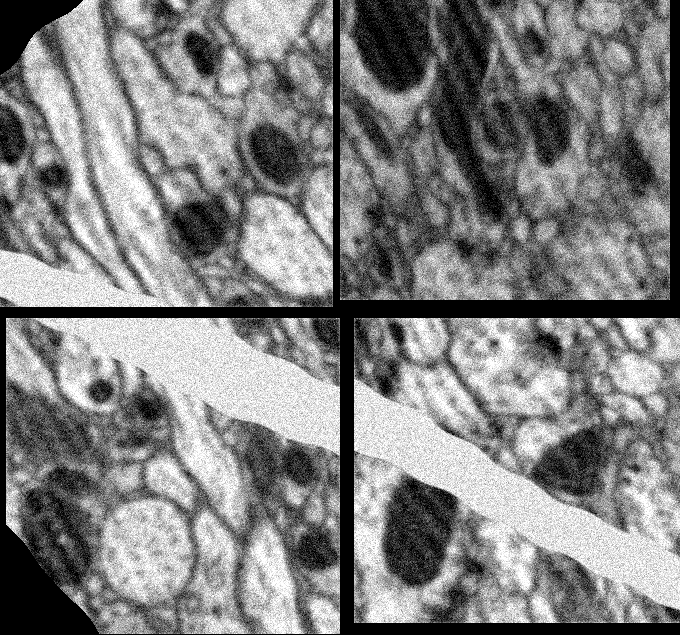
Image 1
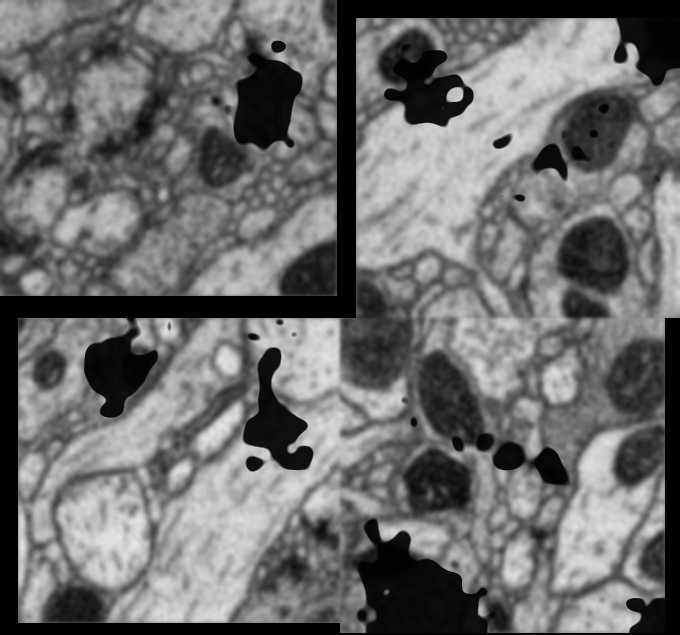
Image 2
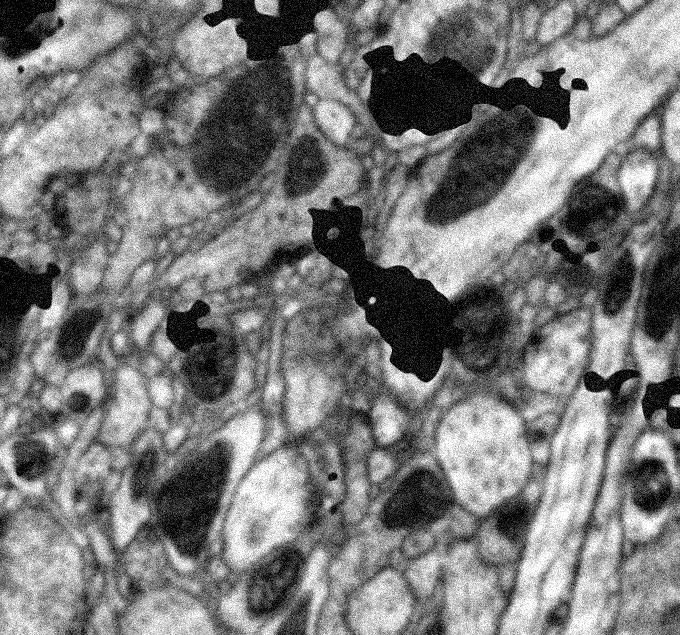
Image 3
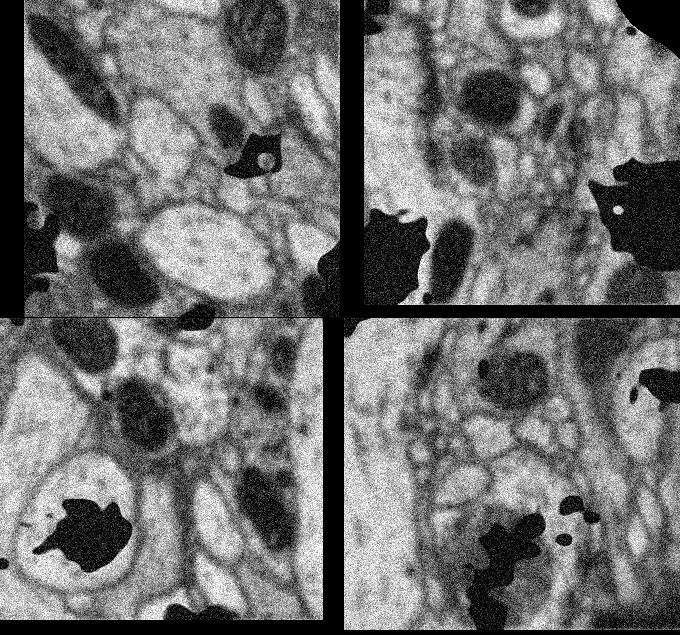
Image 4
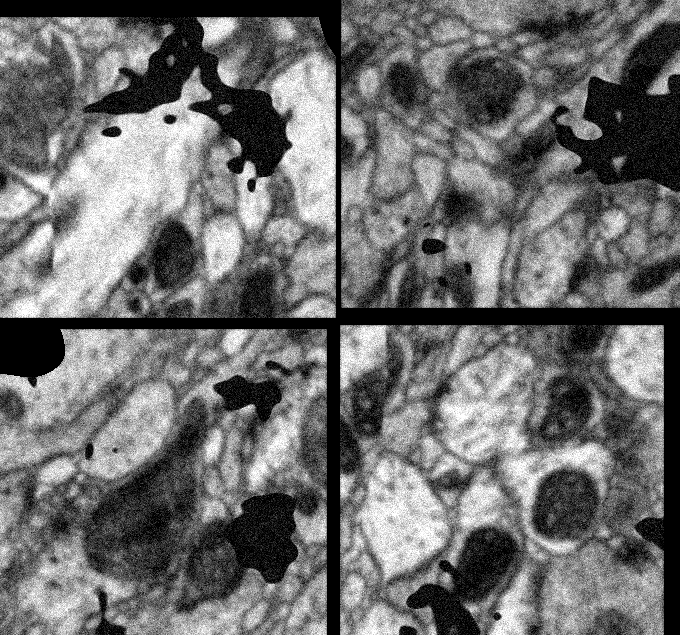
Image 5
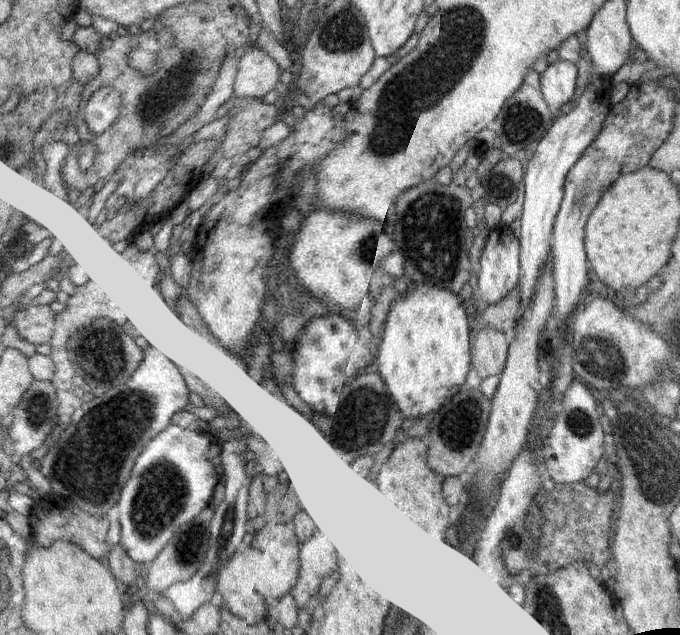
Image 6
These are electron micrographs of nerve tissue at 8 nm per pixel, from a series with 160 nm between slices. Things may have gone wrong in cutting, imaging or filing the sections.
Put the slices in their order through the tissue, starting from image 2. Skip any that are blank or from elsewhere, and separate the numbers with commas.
2, 4, 5, 3, 6, 1

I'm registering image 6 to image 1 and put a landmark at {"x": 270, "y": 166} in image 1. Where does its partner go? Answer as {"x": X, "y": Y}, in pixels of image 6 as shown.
{"x": 382, "y": 414}

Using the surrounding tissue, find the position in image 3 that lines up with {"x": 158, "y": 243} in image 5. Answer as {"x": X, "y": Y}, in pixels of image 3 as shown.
{"x": 566, "y": 201}

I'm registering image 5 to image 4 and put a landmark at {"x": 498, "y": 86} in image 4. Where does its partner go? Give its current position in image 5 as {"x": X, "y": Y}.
{"x": 394, "y": 101}

